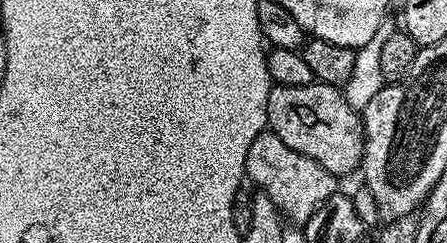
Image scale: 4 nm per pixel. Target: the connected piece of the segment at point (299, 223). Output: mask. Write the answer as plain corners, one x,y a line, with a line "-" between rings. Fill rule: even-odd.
270,131
260,133
254,143
250,143
244,172
247,180
253,181
257,185
255,188
265,193
296,227
304,227
316,212
317,216
322,206
337,192
337,178
333,174
327,173
314,159
306,159
306,155
298,155
298,151
290,151
290,147

